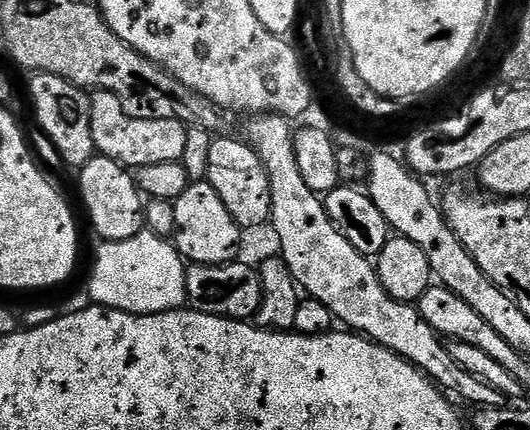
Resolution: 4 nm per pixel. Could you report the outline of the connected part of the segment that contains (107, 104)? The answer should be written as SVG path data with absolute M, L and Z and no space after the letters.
M95 90L89 95L90 119L94 149L101 157L111 158L127 168L141 168L152 164L181 162L184 156L187 127L180 121L136 120L128 116L122 100L107 90Z

